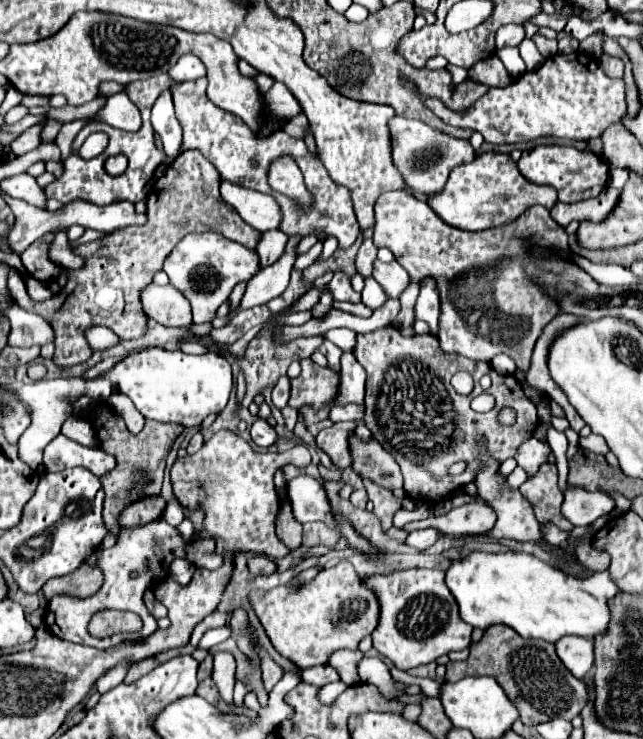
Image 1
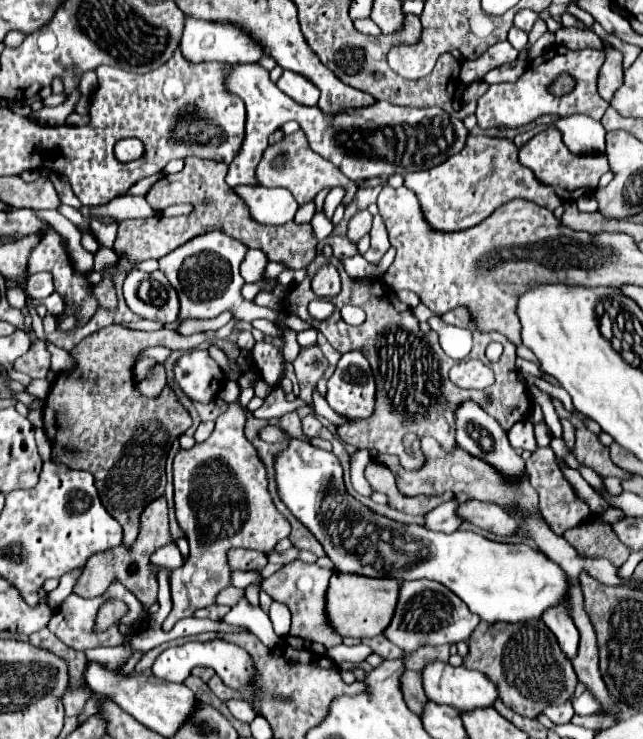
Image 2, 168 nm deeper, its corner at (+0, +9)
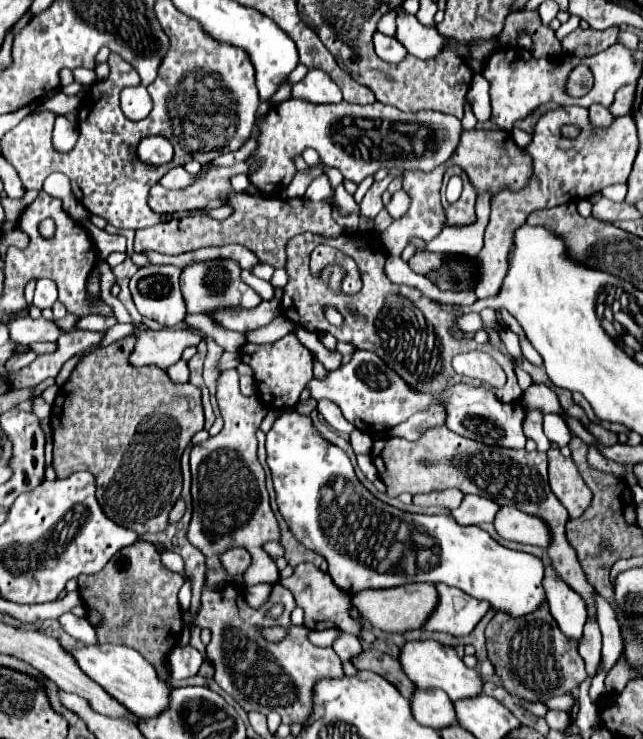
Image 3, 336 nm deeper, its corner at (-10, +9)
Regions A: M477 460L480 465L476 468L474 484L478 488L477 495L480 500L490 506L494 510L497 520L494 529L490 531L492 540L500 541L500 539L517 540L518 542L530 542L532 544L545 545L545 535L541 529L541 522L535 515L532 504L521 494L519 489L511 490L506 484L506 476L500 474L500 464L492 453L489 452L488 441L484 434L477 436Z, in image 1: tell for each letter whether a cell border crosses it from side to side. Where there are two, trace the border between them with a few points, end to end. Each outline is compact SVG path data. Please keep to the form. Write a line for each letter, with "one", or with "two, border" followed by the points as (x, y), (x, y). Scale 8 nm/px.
A: one

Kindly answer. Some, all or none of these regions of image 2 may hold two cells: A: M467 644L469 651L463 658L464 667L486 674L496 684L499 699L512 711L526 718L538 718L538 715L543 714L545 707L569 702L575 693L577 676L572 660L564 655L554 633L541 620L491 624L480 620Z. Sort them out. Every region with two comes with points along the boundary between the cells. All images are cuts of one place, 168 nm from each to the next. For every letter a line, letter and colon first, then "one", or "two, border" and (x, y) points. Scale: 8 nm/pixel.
A: one

